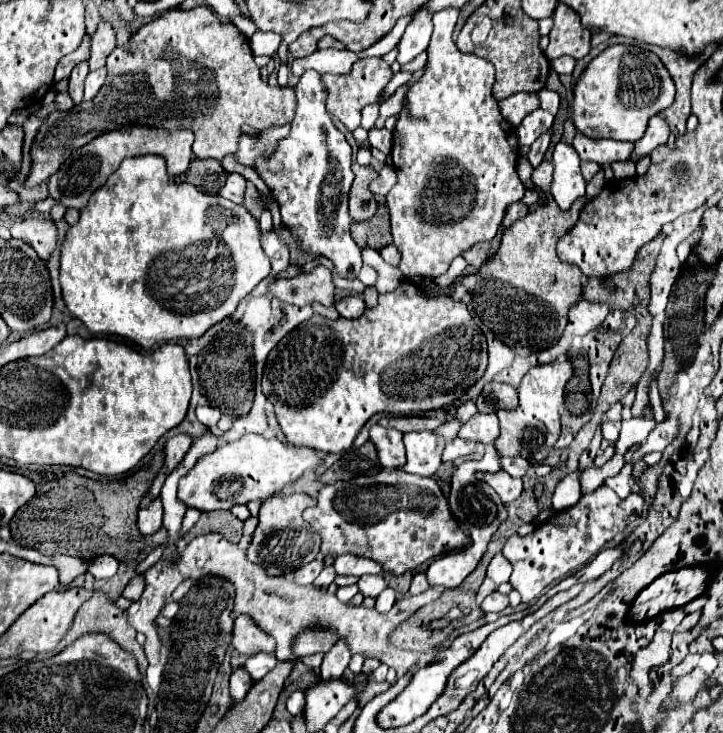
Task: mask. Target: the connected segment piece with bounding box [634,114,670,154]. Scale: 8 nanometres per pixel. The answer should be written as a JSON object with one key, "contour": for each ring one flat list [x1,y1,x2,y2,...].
{"contour":[[658,114,658,116,654,116,652,120,650,120,650,124,648,124,648,130,646,130,646,134,642,136,642,140,638,140,636,142,636,154,650,154,654,148,658,148,660,144,666,144,666,140,668,140,668,136,670,136,670,126,668,126,668,122]]}

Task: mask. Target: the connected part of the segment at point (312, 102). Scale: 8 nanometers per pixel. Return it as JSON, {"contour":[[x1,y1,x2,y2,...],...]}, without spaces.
{"contour":[[304,72,296,84,296,114,292,130,278,142,270,160,262,160,260,178,272,190,280,204,282,220,302,240,302,248,322,254,336,264,336,274,356,278,362,268,360,248,350,236,352,218,348,214,348,190,354,180,350,170,352,148,344,134,332,124,326,112,326,92,318,72]]}

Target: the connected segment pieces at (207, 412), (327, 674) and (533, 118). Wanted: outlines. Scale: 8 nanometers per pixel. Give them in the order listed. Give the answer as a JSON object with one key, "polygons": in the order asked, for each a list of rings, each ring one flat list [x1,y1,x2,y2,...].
{"polygons":[[[198,406,198,408,196,408,196,416,198,416,198,420,200,420,204,426,214,428,214,426,218,424,218,420,220,420,220,410,216,410,216,408,212,408,212,406]],[[344,640,337,642,330,651,326,653,326,656,324,656,320,676,322,676,324,680,342,678,342,672,344,672,344,668,348,666,350,659,351,654,346,642]],[[536,108,536,110,534,110,532,114,528,114,528,116,522,120,522,124,516,128,520,146,532,146,534,140,536,140,540,134,544,134,546,130,550,130,552,122,554,122,554,116,552,116,550,112,542,110,542,108]]]}

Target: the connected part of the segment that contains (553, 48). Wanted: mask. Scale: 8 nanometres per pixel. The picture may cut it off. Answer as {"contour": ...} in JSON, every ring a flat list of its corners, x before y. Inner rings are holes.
{"contour":[[558,4,554,10,554,28,550,32,550,44,546,48,548,58,572,56,584,58,590,52,590,30,582,26,580,16,566,4]]}

